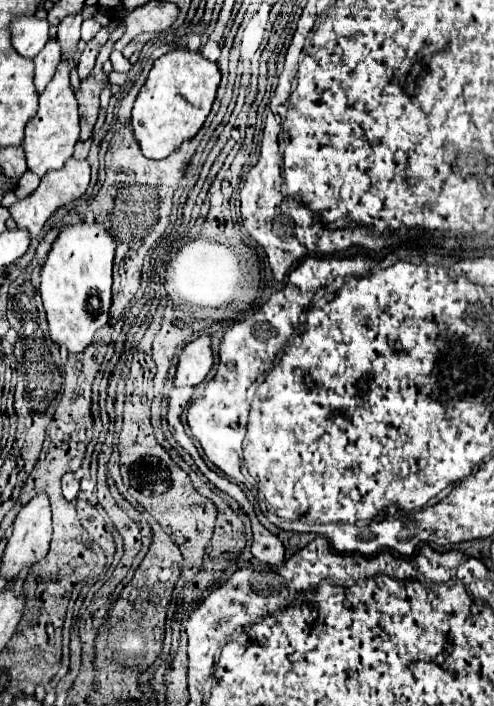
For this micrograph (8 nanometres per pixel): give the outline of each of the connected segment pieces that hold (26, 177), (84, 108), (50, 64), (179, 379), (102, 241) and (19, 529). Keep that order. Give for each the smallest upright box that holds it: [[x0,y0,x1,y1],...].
[[15,172,39,200],[75,24,125,142],[33,38,61,94],[175,336,213,386],[41,224,115,354],[1,492,51,580]]

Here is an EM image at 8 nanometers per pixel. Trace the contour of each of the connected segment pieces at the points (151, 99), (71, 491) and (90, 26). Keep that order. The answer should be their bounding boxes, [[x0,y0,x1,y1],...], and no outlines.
[[131,48,221,158],[63,474,79,500],[81,20,101,40]]

